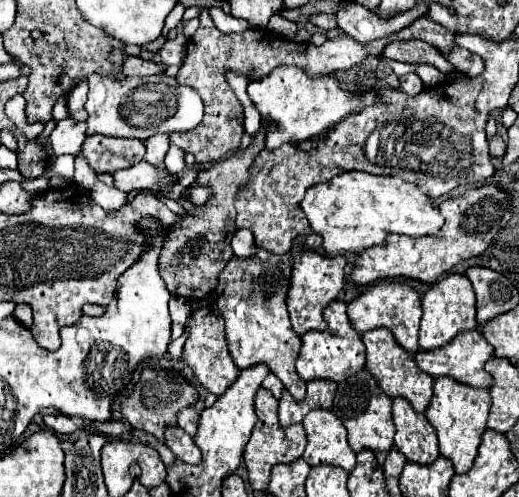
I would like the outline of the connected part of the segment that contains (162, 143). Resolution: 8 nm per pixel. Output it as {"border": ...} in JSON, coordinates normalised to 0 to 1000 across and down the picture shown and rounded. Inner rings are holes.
{"border":[[[301,270],[289,282],[281,282],[277,290],[281,290],[277,322],[289,330],[312,330],[324,306],[324,270]]]}

